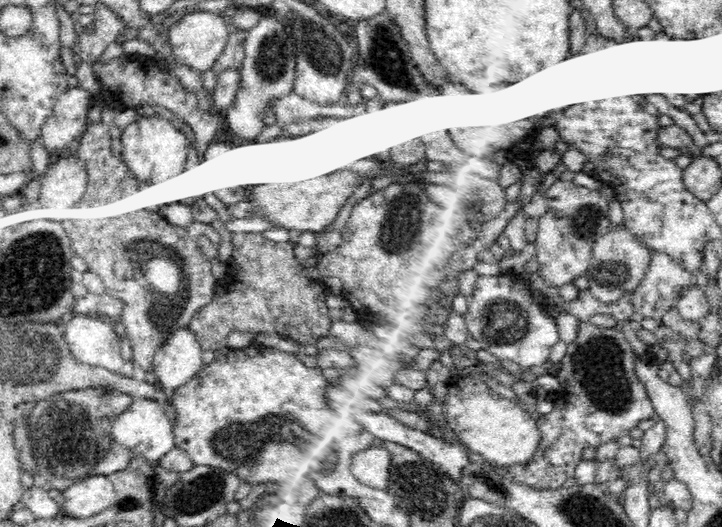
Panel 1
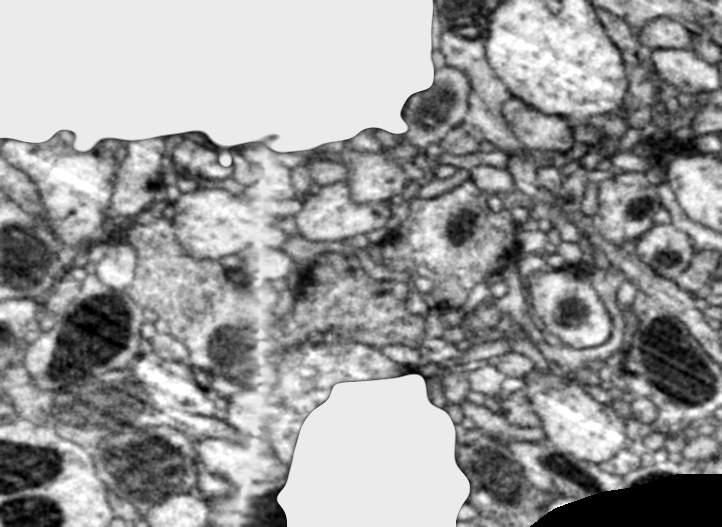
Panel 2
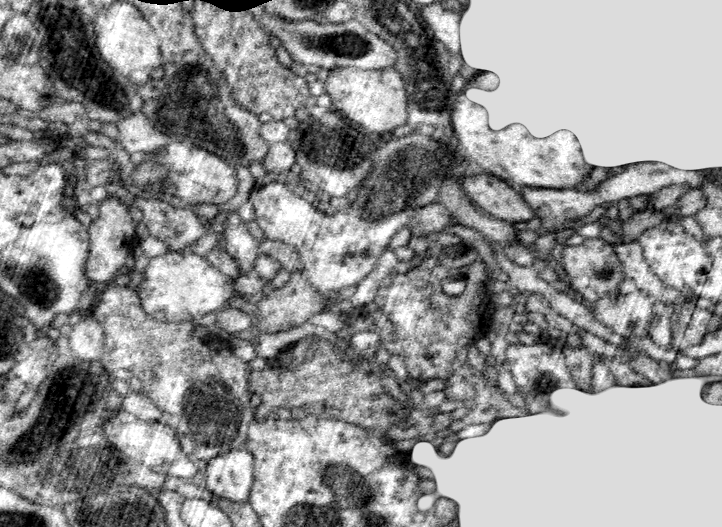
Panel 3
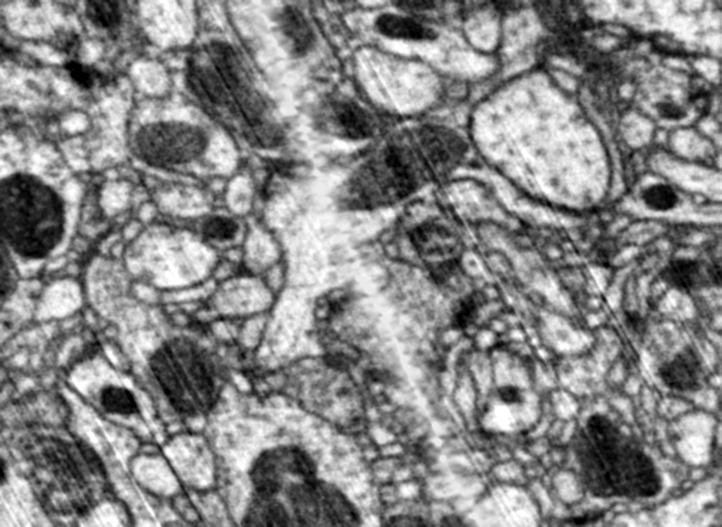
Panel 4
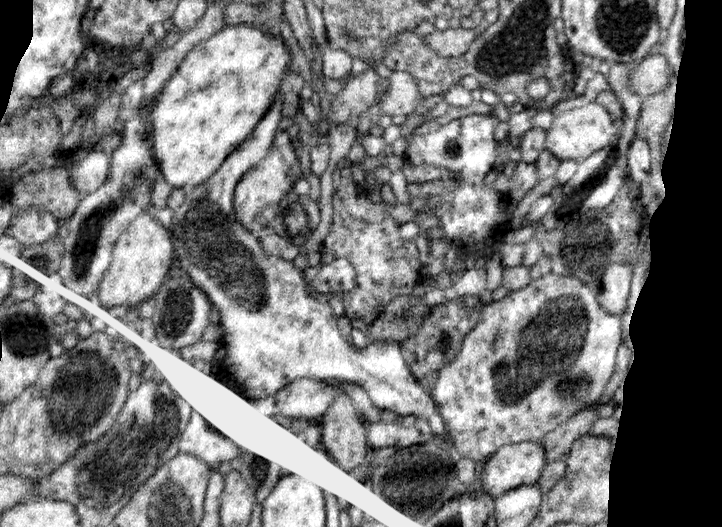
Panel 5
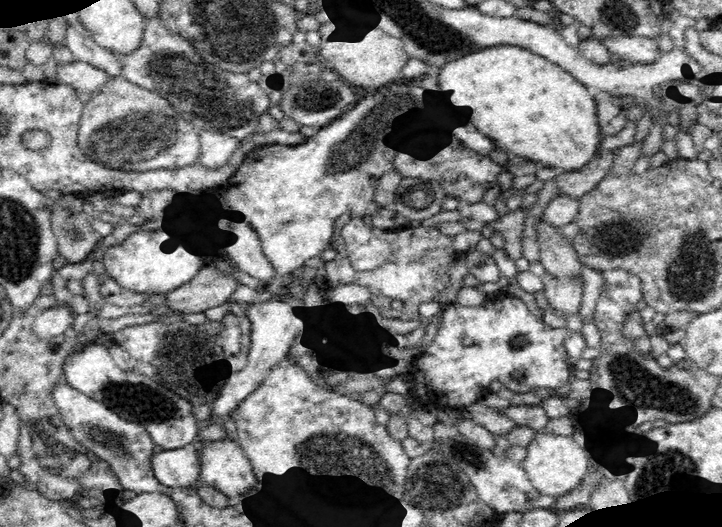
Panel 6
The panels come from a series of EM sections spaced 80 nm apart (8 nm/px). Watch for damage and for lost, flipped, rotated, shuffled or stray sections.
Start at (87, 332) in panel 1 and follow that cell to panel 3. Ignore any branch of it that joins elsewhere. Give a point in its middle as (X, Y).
(155, 445)

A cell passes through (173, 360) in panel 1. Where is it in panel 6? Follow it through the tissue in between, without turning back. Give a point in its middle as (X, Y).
(223, 464)

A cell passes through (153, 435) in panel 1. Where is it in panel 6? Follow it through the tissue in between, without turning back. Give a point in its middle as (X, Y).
(175, 468)

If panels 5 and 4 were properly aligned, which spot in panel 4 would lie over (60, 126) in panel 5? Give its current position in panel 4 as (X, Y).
(534, 6)

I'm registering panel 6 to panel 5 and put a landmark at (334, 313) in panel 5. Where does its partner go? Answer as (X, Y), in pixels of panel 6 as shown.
(329, 249)

